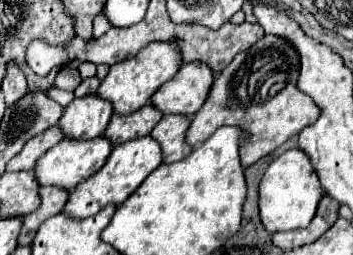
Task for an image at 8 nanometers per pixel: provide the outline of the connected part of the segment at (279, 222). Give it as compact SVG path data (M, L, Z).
M289 149L281 153L267 167L261 183L259 183L259 215L269 233L289 231L307 227L315 217L317 205L323 197L323 189L319 177L309 161L309 157L301 149Z

